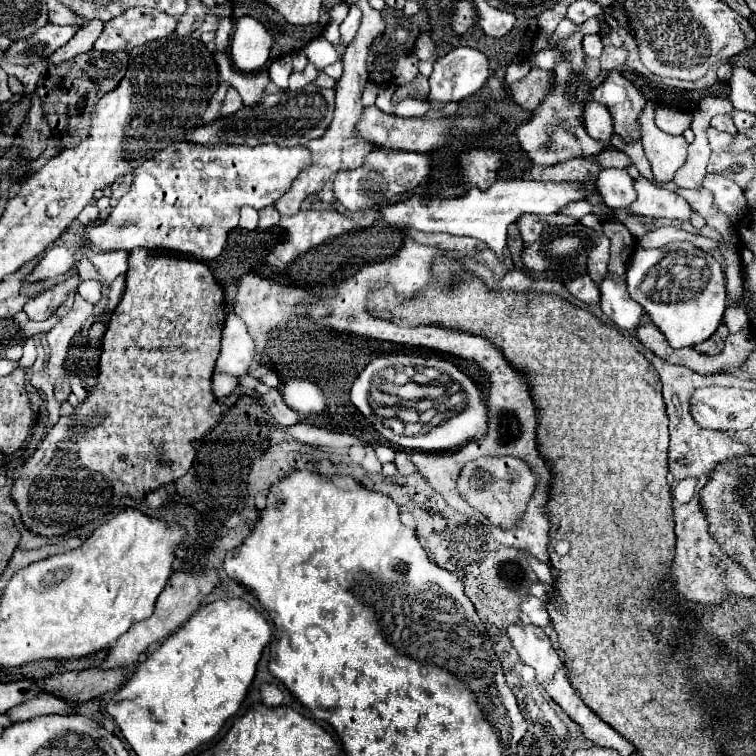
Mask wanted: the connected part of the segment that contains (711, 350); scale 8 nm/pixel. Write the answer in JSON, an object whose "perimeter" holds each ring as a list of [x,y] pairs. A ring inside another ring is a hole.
{"perimeter":[[[721,324],[719,328],[717,328],[717,334],[713,334],[713,338],[707,338],[705,342],[701,342],[701,344],[697,344],[697,346],[693,346],[697,352],[701,352],[701,354],[717,354],[717,352],[721,352],[723,350],[723,344],[725,344],[725,338],[729,336],[729,330]]]}

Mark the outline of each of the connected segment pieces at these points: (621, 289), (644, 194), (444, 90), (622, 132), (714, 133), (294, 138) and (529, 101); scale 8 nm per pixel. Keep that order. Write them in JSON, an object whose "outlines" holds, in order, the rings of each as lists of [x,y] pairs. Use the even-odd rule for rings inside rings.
{"outlines":[[[[605,278],[599,288],[601,288],[601,310],[603,310],[603,314],[607,318],[611,318],[619,330],[635,332],[639,322],[641,322],[643,310],[641,310],[641,306],[637,306],[637,302],[631,300],[627,286]]],[[[639,176],[635,180],[635,192],[637,200],[633,206],[625,210],[615,210],[617,220],[625,220],[629,216],[663,216],[663,218],[677,218],[677,220],[689,220],[689,204],[685,198],[681,198],[675,192],[663,190],[653,186],[645,176]]],[[[455,48],[439,58],[429,76],[429,104],[459,102],[477,90],[489,78],[489,62],[477,48]]],[[[611,70],[607,78],[593,90],[593,100],[603,104],[615,122],[615,132],[625,140],[639,138],[639,112],[645,106],[641,92],[623,78],[617,70]]],[[[709,128],[707,130],[707,136],[709,136],[709,146],[713,152],[725,152],[729,150],[729,146],[733,144],[735,140],[735,134],[729,134],[729,132],[719,132],[715,128]]],[[[305,86],[297,92],[283,90],[279,94],[263,96],[259,104],[241,108],[239,112],[231,114],[229,118],[223,118],[213,124],[197,128],[193,134],[187,134],[185,140],[193,142],[193,144],[209,144],[209,146],[239,144],[239,142],[245,142],[249,146],[269,144],[269,142],[275,142],[279,146],[307,144],[311,138],[319,138],[325,134],[325,130],[319,130],[319,128],[329,126],[329,122],[333,118],[333,108],[335,108],[335,90],[331,90],[331,88]]],[[[533,68],[527,78],[511,86],[513,98],[519,106],[527,110],[537,110],[539,102],[551,92],[555,84],[555,74],[551,70],[537,70]]]]}

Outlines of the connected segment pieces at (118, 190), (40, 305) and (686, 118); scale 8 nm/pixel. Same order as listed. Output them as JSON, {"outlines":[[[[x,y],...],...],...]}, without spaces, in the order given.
{"outlines":[[[[125,174],[125,176],[117,178],[117,180],[111,184],[111,198],[113,198],[113,200],[119,200],[119,198],[131,188],[131,182],[133,182],[133,174]]],[[[71,274],[65,282],[53,286],[53,288],[47,288],[43,294],[31,298],[23,310],[29,314],[31,320],[45,320],[67,300],[67,296],[71,292],[77,290],[79,284],[81,284],[81,276]]],[[[657,108],[655,112],[655,124],[665,130],[667,134],[681,134],[689,124],[691,124],[691,116],[683,114],[675,108]]]]}

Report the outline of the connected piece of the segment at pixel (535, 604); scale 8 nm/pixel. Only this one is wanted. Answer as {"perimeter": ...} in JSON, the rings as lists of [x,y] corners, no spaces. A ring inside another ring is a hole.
{"perimeter":[[[535,596],[527,598],[527,600],[521,604],[521,610],[523,610],[523,614],[529,616],[529,622],[531,622],[533,626],[539,626],[539,628],[549,626],[547,606],[545,606],[545,602],[541,602],[539,598],[535,598]]]}

